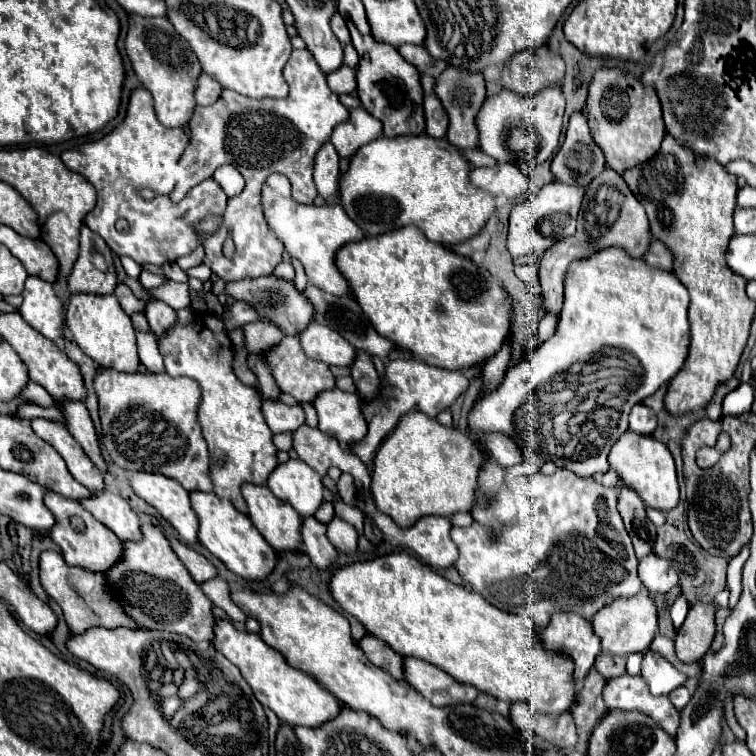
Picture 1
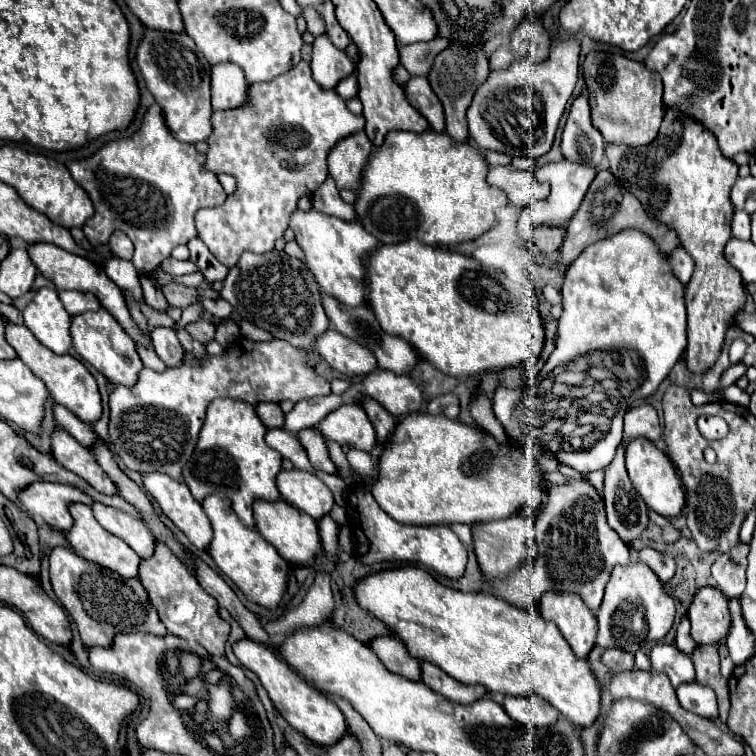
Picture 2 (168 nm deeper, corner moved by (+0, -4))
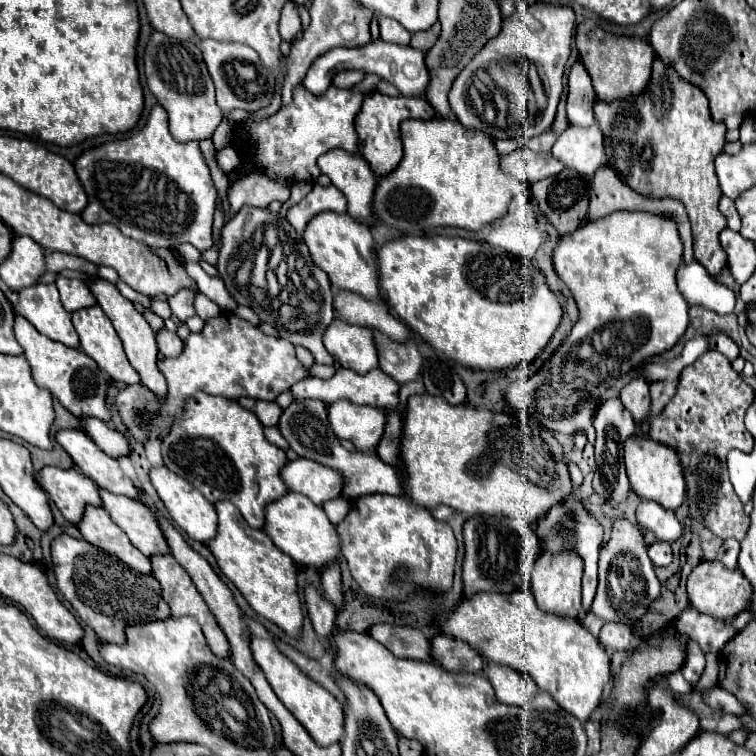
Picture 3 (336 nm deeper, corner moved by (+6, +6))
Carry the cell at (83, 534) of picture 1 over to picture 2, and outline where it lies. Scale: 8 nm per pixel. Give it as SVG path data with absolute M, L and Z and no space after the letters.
M76 502L76 504L70 504L68 510L70 510L72 518L74 518L74 526L66 532L66 540L68 540L70 548L72 548L80 558L84 558L84 560L88 560L88 562L94 562L94 564L98 564L98 566L102 566L102 568L108 568L108 570L112 570L112 572L118 572L118 574L124 576L124 578L136 578L136 574L138 574L138 564L140 564L140 556L138 556L126 542L122 542L118 536L114 536L114 534L110 534L108 530L104 530L104 528L96 522L96 518L94 518L90 506Z

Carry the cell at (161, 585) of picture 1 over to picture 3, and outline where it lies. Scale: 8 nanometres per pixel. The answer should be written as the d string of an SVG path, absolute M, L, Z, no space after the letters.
M156 554L156 556L152 556L150 560L152 560L152 570L154 570L152 576L160 582L160 586L162 586L162 596L164 596L164 600L168 602L172 616L174 616L174 618L194 616L194 618L200 622L200 626L202 626L202 632L204 632L204 636L206 636L206 640L208 640L208 646L210 646L212 654L218 656L218 658L228 658L228 656L230 656L228 638L222 634L222 628L218 626L214 614L212 614L210 608L206 606L202 594L196 590L196 586L194 586L194 582L192 582L192 578L188 576L188 572L174 560L174 556Z

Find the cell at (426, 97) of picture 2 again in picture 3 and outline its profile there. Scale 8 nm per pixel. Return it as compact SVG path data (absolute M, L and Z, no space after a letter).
M370 42L362 48L332 48L328 52L324 52L320 58L316 58L316 62L312 62L302 86L310 92L310 94L324 94L328 90L328 86L332 84L334 74L338 74L340 70L346 68L356 68L356 70L364 70L366 74L378 74L384 80L392 82L404 96L420 96L426 92L428 86L428 70L424 64L424 52L412 46L398 46L398 44L390 44L390 42Z

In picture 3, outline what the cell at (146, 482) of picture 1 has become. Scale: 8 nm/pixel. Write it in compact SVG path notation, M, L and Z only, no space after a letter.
M154 468L150 470L150 480L158 492L158 496L162 498L166 510L170 512L170 516L174 518L174 522L192 538L192 540L198 540L198 542L210 542L216 532L218 532L218 516L216 516L216 508L212 502L208 502L200 490L196 490L188 480L180 478L178 474L170 472L168 468Z

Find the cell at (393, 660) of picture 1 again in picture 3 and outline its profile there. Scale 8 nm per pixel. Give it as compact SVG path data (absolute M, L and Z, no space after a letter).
M380 624L372 626L368 632L374 640L384 644L398 658L414 658L414 660L432 660L430 638L424 636L418 628L412 626L392 626Z

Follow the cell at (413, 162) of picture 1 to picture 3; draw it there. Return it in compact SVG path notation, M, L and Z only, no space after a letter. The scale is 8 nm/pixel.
M432 118L432 120L404 120L402 122L404 158L398 168L378 178L374 194L374 212L382 224L396 226L406 234L430 226L458 226L466 230L482 230L486 224L500 220L508 214L510 206L510 176L500 168L500 154L494 142L478 130L464 128L458 120Z

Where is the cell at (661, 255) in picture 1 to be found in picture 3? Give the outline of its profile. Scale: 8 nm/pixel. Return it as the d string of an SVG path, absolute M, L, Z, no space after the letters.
M696 260L692 264L682 264L678 270L678 286L684 294L684 298L688 300L690 306L704 306L708 310L714 310L718 314L732 314L734 308L734 292L730 288L726 288L720 282L714 282L712 276L704 270L704 266L700 266Z

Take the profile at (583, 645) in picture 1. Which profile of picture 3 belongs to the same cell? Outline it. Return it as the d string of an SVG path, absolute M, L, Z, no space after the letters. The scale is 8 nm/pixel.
M544 550L538 554L534 562L534 570L531 573L531 590L542 610L578 618L582 610L580 580L582 580L582 558L574 550L562 550L556 554L550 554L548 550Z

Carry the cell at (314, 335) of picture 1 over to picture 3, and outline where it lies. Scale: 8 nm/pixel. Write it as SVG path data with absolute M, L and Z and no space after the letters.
M334 320L324 332L324 346L340 366L358 374L378 368L378 350L372 330Z

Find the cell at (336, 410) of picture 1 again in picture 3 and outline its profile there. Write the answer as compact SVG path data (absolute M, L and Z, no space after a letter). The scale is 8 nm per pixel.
M334 402L330 404L328 420L338 438L350 440L358 450L372 452L376 450L384 426L386 412L374 406L356 406L352 402Z

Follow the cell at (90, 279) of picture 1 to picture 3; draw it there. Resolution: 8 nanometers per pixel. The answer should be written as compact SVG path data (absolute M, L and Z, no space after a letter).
M60 276L56 280L56 286L60 290L62 304L64 304L64 308L68 312L74 312L74 310L88 308L88 306L96 304L96 298L90 292L90 288L82 280L78 280L78 278L64 278L64 276Z

